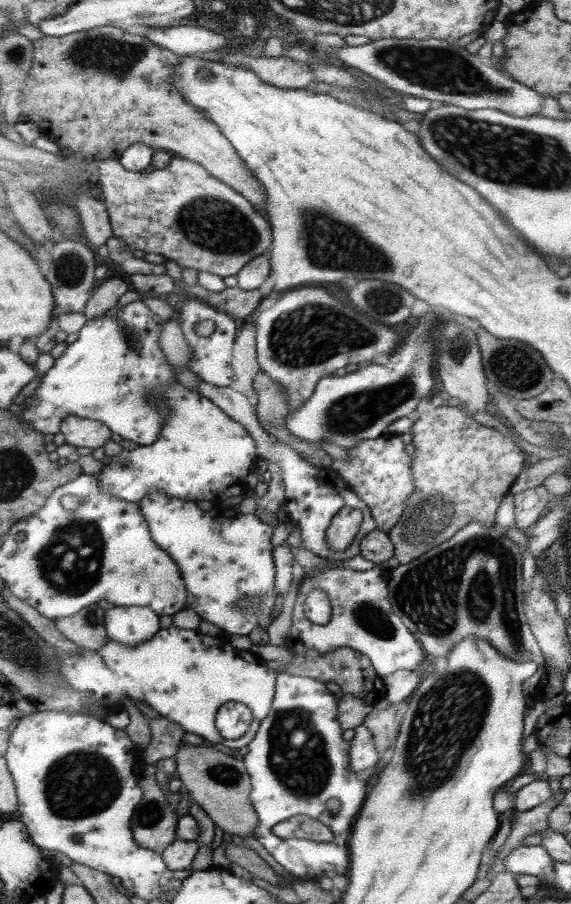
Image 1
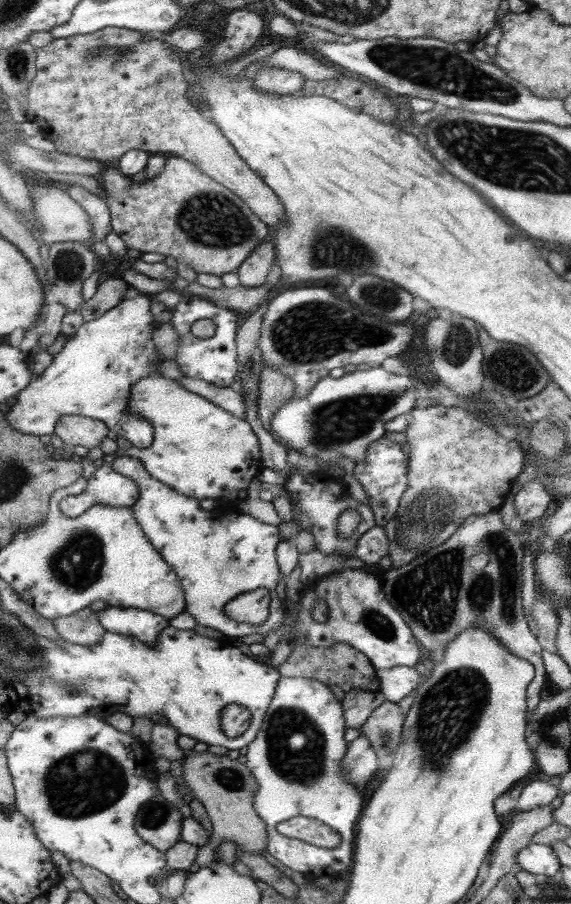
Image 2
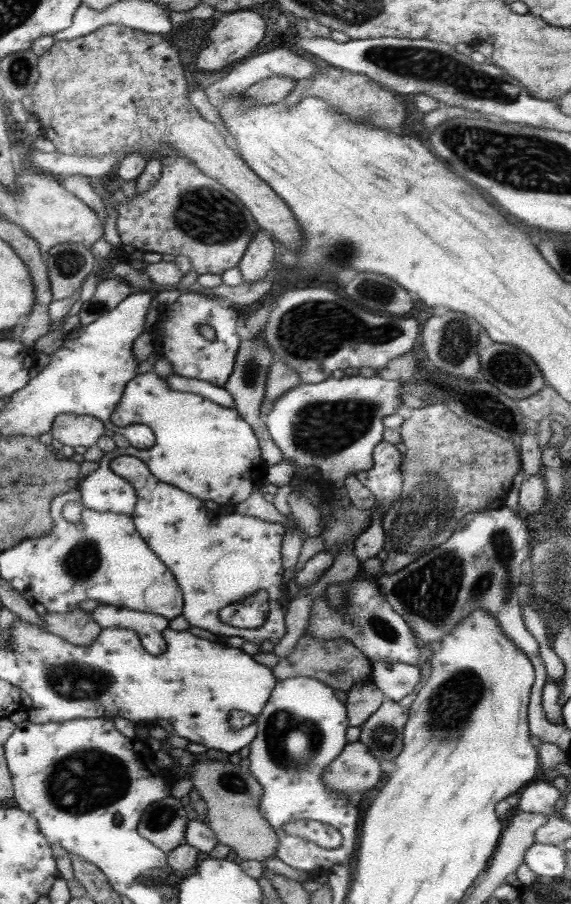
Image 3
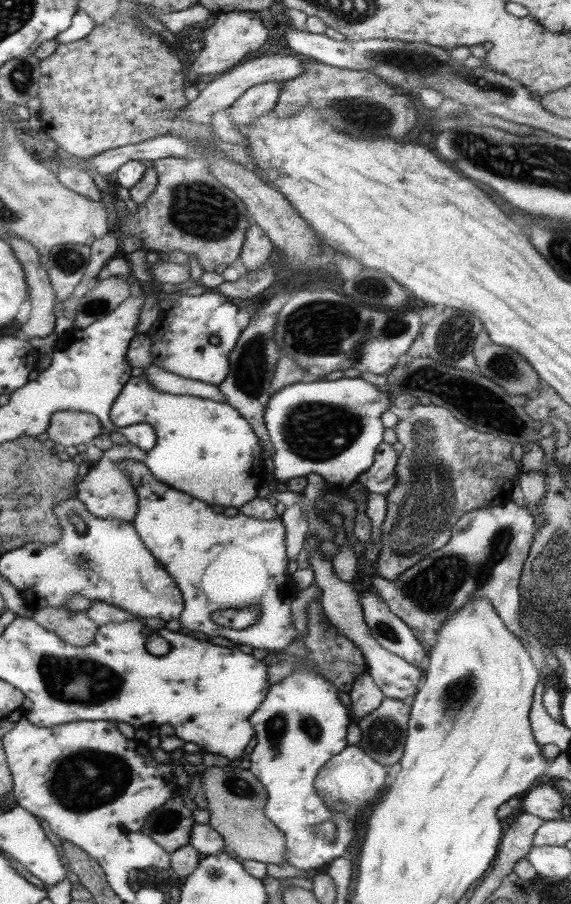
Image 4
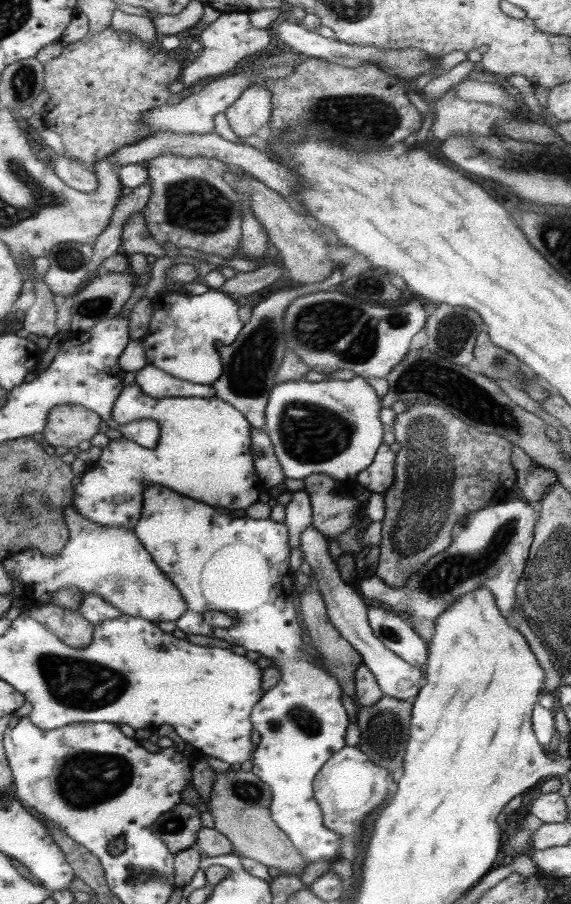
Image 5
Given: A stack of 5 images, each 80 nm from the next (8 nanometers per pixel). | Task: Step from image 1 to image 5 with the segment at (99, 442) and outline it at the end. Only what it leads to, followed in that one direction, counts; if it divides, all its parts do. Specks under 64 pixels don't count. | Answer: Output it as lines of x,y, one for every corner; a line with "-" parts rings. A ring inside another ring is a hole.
54,406
48,414
46,427
44,428
44,441
55,448
57,446
74,447
80,442
90,441
100,431
102,420
96,412
86,410
81,406

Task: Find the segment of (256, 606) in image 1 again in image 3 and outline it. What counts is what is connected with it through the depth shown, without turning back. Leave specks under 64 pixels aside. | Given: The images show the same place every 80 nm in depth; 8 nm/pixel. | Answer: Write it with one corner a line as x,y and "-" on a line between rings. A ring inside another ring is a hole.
118,456
109,468
126,479
137,494
137,503
131,512
133,523
140,537
150,550
172,571
183,594
183,616
191,626
204,628
212,634
229,637
240,636
248,642
261,645
270,640
275,645
286,634
285,616
291,598
288,584
283,581
281,561
282,540
286,529
278,523
266,522
253,516
233,512
226,516
214,514
204,507
199,498
178,490
154,477
146,464
134,456
-
237,552
256,560
260,568
260,588
269,594
269,613
258,628
236,628
219,619
218,611
226,602
214,594
209,572
224,555

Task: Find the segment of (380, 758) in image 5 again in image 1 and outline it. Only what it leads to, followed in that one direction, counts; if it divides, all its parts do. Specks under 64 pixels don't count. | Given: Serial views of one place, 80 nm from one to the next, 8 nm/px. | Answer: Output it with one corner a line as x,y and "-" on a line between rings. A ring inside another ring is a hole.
395,704
384,709
373,709
366,715
364,722
361,722
368,730
371,730
376,750
381,756
393,746
398,734
399,724
396,721
396,711

